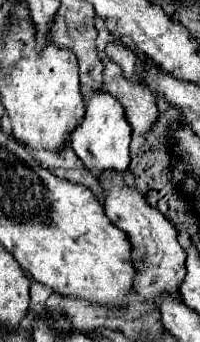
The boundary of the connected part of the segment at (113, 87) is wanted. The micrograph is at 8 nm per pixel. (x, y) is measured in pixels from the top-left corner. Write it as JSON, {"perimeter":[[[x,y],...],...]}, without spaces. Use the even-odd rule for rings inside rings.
{"perimeter":[[[105,61],[103,89],[121,101],[127,121],[133,127],[133,137],[143,141],[159,117],[157,99],[153,97],[153,93],[147,87],[139,85],[139,81],[123,79],[119,67],[111,61]]]}

